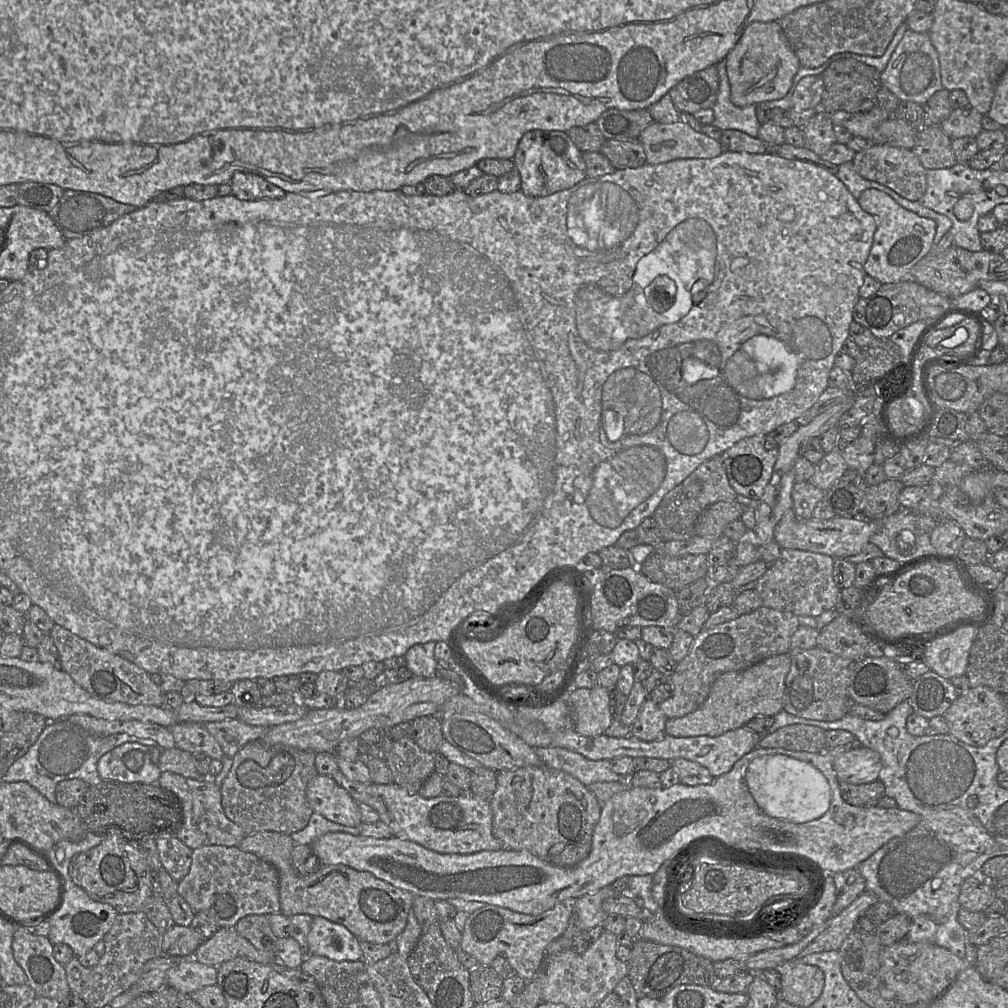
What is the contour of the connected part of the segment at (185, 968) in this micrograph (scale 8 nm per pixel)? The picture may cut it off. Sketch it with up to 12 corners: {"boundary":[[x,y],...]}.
{"boundary":[[179,958],[167,985],[184,994],[216,983],[217,967]]}

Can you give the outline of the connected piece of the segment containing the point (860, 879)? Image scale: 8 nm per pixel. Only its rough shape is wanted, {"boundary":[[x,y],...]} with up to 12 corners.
{"boundary":[[857,868],[833,874],[836,916],[866,891]]}

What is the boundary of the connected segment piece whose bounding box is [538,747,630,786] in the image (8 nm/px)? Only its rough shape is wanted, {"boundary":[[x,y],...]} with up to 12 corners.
{"boundary":[[561,747],[538,753],[546,767],[566,772],[585,786],[627,783],[611,760],[589,760]]}

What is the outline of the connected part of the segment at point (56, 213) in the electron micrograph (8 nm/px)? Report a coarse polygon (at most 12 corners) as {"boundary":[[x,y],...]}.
{"boundary":[[64,189],[48,213],[68,240],[136,208],[95,192]]}

